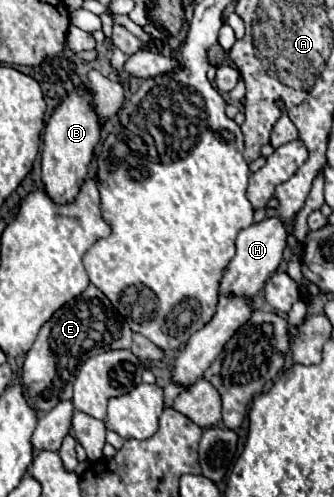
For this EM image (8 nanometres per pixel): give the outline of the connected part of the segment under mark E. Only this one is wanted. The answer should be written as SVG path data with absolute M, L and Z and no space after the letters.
M92 284L74 300L66 302L52 318L40 328L36 342L26 354L20 382L24 386L24 398L32 404L36 412L48 412L64 400L72 400L72 386L76 378L76 364L86 362L88 358L108 352L130 348L132 330L126 320L116 312L116 308L94 288Z

